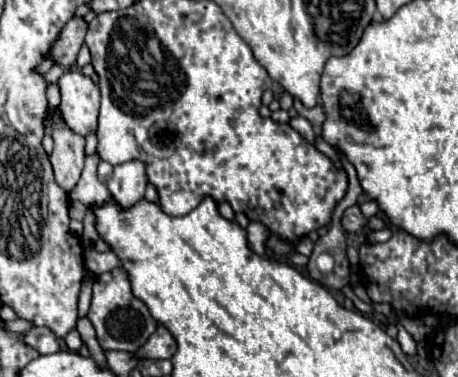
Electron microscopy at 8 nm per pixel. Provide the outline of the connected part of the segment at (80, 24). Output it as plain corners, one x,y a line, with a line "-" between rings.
73,17
73,21
69,21
69,25
65,25
65,29
61,31
61,37
57,39
57,45
53,47
53,59
57,61
57,65
69,67
77,61
77,53
85,43
85,35
87,35
89,23
83,17

